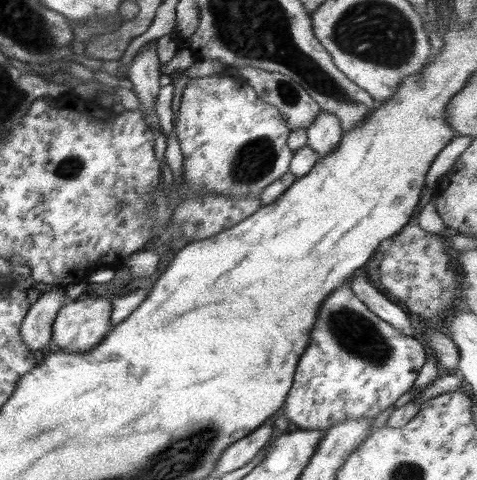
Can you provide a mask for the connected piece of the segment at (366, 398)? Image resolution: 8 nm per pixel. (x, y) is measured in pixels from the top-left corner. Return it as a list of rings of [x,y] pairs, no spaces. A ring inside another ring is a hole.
[[[342,284],[320,306],[318,320],[310,331],[310,342],[297,363],[293,386],[283,405],[284,416],[299,429],[322,431],[344,420],[373,420],[413,388],[426,358],[424,346],[418,340],[378,318],[348,285]]]

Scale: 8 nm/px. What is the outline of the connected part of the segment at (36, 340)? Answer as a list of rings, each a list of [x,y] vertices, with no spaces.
[[[52,285],[50,290],[30,305],[21,324],[21,336],[31,352],[46,352],[51,340],[52,325],[58,311],[69,301],[64,285]]]

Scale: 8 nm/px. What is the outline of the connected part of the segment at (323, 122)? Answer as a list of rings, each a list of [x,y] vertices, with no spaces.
[[[321,110],[307,130],[307,144],[319,157],[330,155],[343,136],[343,130],[336,115]]]

